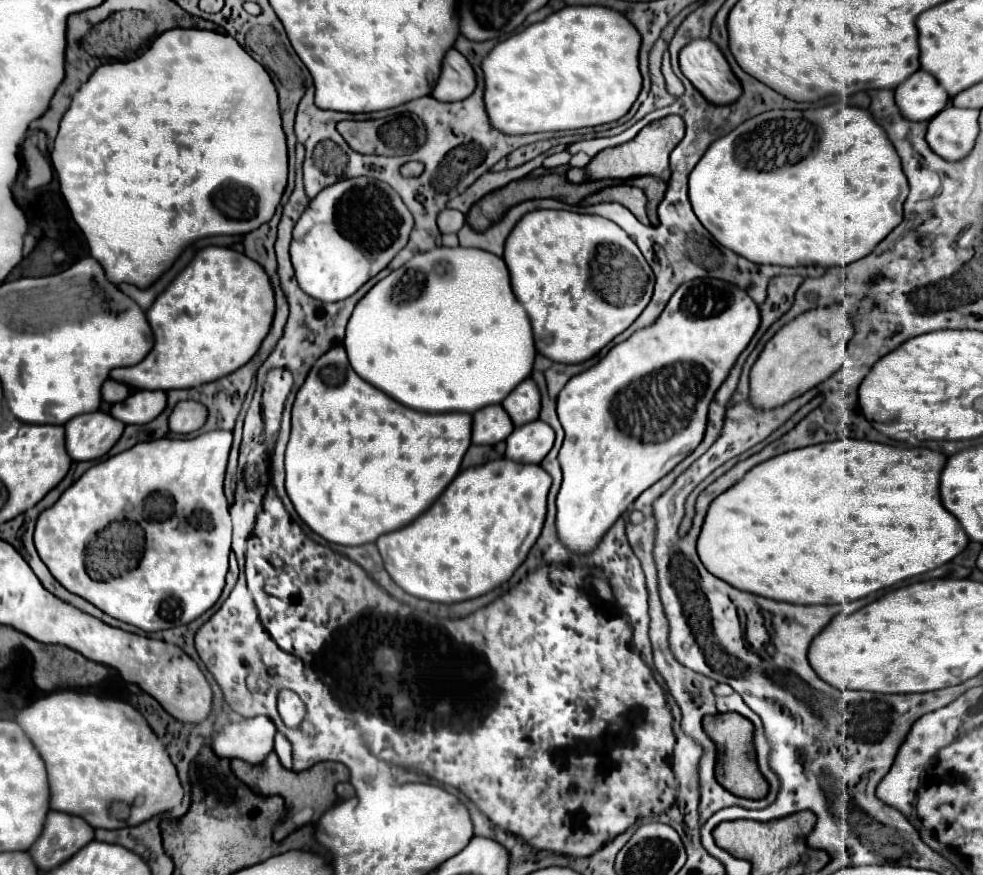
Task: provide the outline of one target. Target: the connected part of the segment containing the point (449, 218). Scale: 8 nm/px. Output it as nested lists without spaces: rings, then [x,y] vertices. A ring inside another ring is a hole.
[[[446,208],[446,210],[442,210],[438,214],[438,228],[440,228],[442,234],[456,234],[456,232],[460,232],[464,222],[466,222],[466,218],[464,218],[464,214],[460,210],[448,210]]]

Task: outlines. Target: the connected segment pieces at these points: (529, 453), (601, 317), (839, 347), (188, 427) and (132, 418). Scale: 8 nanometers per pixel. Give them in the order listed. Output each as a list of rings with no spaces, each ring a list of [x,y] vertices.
[[[534,420],[514,428],[506,438],[506,458],[522,464],[538,464],[550,452],[552,444],[554,430],[546,422]]]
[[[568,210],[528,212],[506,240],[504,262],[510,270],[512,290],[532,320],[536,350],[552,362],[580,364],[592,358],[610,340],[622,334],[642,314],[652,298],[654,276],[648,268],[648,262],[636,260],[636,256],[626,258],[630,264],[636,264],[638,272],[642,274],[642,288],[638,300],[632,304],[614,306],[590,286],[590,260],[598,246],[606,244],[636,246],[630,236],[614,222],[602,216],[576,214]]]
[[[842,306],[812,310],[788,322],[764,346],[750,370],[750,406],[760,412],[774,410],[830,378],[842,366],[852,334],[852,324]]]
[[[194,400],[178,402],[174,406],[170,418],[168,418],[170,432],[174,432],[174,434],[190,434],[190,432],[204,426],[206,416],[208,416],[208,410],[204,410],[204,406],[200,402],[194,402]]]
[[[136,390],[124,402],[112,406],[110,414],[124,424],[146,424],[156,418],[166,406],[166,394],[156,390]]]

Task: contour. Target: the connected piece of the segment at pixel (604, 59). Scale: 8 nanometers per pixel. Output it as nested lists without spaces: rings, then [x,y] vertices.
[[[566,6],[546,20],[498,42],[482,60],[486,82],[484,106],[490,124],[502,134],[520,136],[616,122],[632,108],[642,88],[638,50],[640,34],[622,14],[604,6]]]

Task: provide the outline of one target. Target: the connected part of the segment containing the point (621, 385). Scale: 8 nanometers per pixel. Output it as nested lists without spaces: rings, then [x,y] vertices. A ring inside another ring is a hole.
[[[696,278],[690,280],[686,284],[682,284],[674,296],[670,298],[670,302],[666,304],[664,312],[660,314],[660,318],[656,320],[656,324],[634,332],[628,340],[616,344],[614,348],[610,348],[610,352],[592,368],[588,368],[582,374],[576,374],[574,378],[568,380],[568,384],[562,388],[562,392],[558,394],[558,418],[562,422],[562,428],[566,432],[564,444],[560,448],[558,454],[558,462],[562,466],[562,488],[558,492],[556,498],[556,506],[558,506],[558,514],[556,514],[556,532],[558,532],[558,540],[562,542],[562,546],[566,550],[570,550],[572,554],[578,556],[586,556],[592,554],[598,544],[602,542],[602,538],[608,534],[608,530],[616,524],[616,520],[628,510],[628,506],[652,484],[656,484],[660,478],[664,478],[678,462],[682,462],[702,440],[704,430],[706,430],[706,414],[708,414],[708,404],[714,398],[716,390],[720,388],[720,384],[724,382],[724,378],[728,376],[728,370],[734,366],[736,358],[740,356],[740,352],[750,344],[752,336],[756,334],[760,326],[760,308],[758,304],[738,286],[726,282],[726,280],[718,280],[718,278]]]

